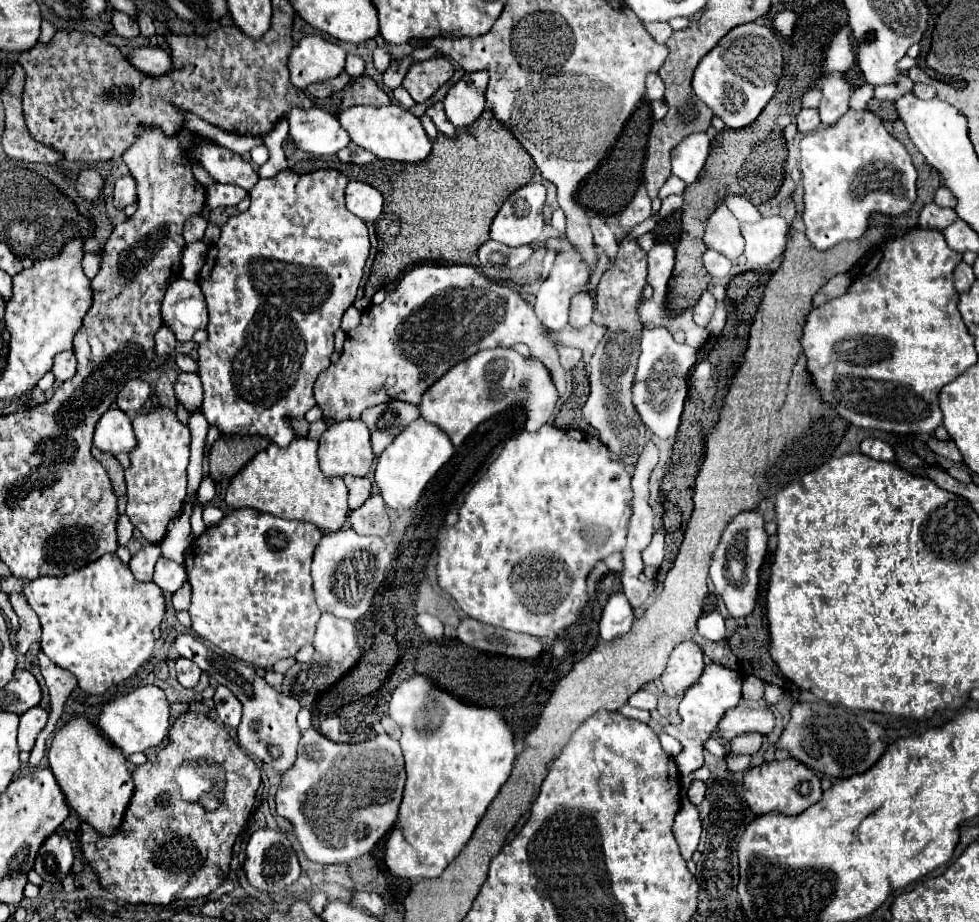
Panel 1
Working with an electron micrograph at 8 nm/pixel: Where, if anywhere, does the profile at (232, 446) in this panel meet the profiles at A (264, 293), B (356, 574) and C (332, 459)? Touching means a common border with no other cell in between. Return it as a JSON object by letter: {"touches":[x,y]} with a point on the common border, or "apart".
{"A":{"touches":[249,434]},"B":"apart","C":"apart"}

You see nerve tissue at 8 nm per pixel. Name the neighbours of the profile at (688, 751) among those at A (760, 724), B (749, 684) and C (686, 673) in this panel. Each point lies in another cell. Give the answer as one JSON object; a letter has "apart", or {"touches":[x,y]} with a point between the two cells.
{"A":{"touches":[726,713]},"B":{"touches":[741,687]},"C":{"touches":[697,681]}}

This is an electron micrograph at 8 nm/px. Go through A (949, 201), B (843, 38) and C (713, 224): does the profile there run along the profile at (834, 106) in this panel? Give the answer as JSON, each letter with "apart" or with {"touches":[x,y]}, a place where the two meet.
{"A":"apart","B":{"touches":[837,72]},"C":"apart"}

